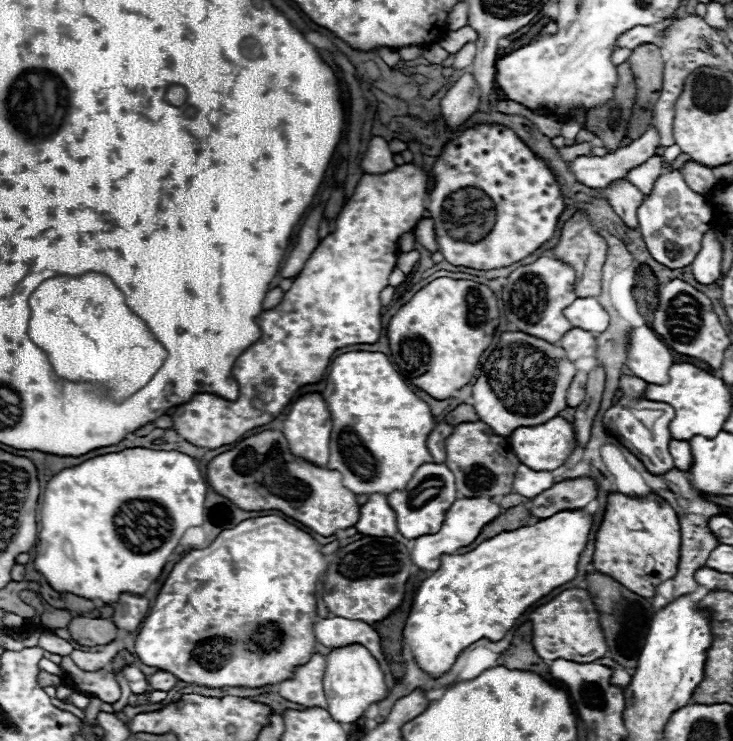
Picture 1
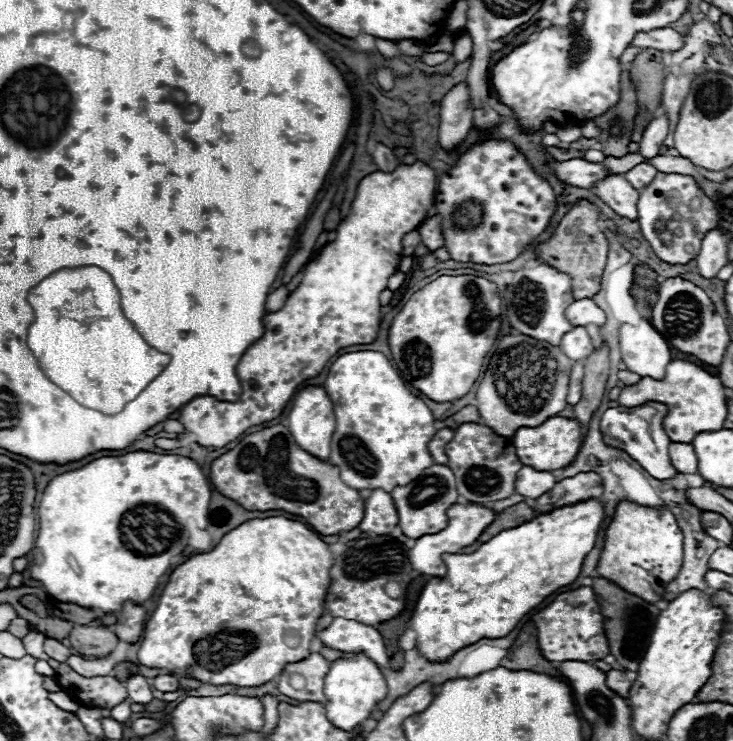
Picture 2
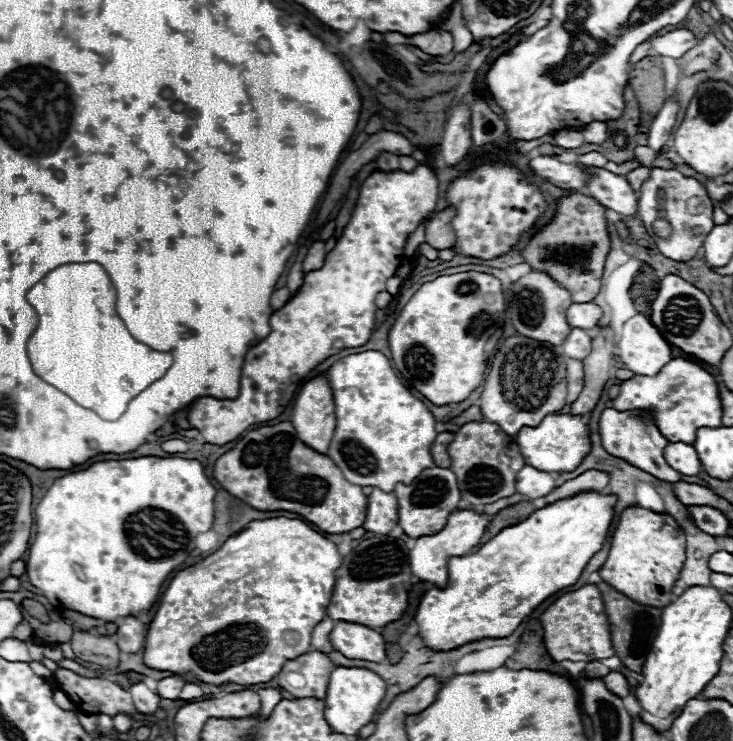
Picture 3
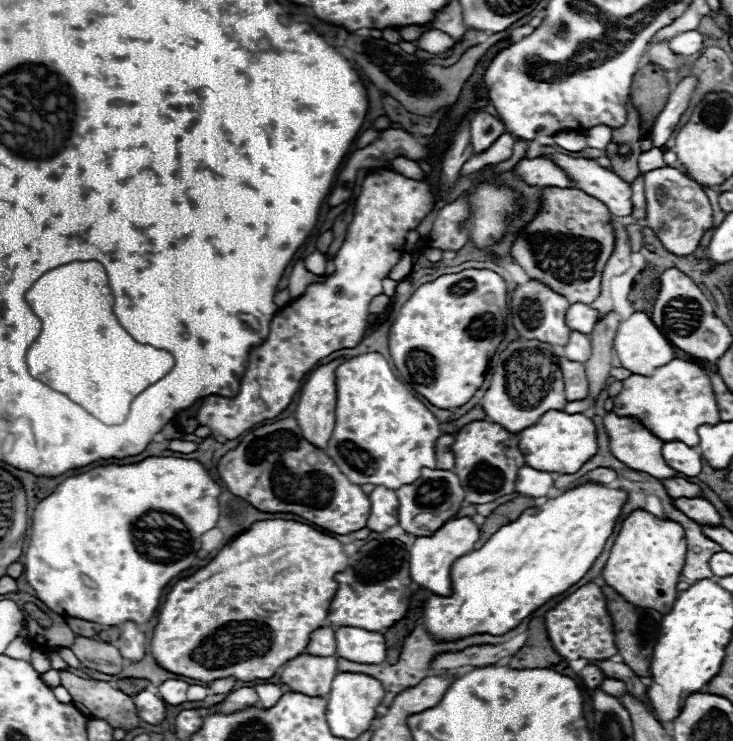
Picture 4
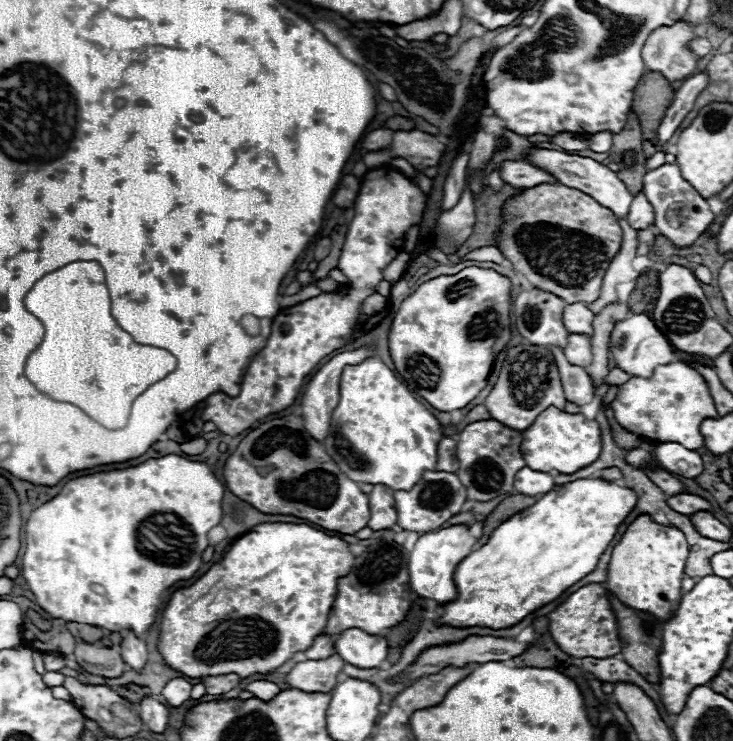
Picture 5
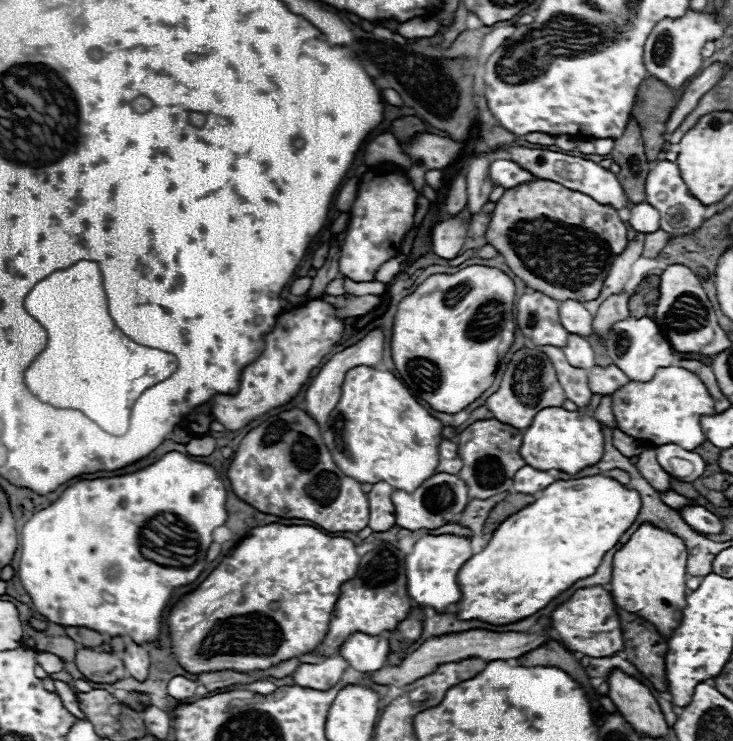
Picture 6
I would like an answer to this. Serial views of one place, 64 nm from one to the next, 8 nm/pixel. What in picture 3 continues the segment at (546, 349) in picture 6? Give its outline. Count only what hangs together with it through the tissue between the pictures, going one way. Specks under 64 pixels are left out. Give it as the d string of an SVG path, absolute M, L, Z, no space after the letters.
M566 360L566 382L568 382L568 396L566 396L566 402L572 404L580 392L582 392L582 386L584 386L584 366L580 360Z

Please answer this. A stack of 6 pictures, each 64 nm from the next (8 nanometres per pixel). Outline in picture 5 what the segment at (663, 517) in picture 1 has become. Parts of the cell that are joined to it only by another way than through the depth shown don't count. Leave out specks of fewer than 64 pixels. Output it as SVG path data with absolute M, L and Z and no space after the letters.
M648 514L634 518L618 544L612 548L608 564L606 588L620 598L622 604L654 614L658 620L668 620L678 610L682 598L682 578L688 558L688 542L676 526L654 522Z

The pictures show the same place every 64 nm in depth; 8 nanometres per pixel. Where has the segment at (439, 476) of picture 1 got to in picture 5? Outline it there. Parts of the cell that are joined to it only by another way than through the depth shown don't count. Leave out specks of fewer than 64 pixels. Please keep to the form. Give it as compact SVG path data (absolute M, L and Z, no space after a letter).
M428 470L412 490L396 490L394 500L396 500L396 512L398 512L396 524L402 530L432 532L432 530L438 530L448 518L456 516L462 510L462 504L466 502L466 490L456 474Z

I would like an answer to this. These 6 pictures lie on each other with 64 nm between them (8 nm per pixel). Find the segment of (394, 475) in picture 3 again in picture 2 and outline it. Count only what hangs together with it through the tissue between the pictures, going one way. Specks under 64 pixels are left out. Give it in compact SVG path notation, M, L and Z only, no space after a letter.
M374 350L364 352L348 352L332 362L328 378L326 378L326 394L334 402L334 416L336 416L336 430L332 434L332 452L330 464L340 468L344 484L356 490L376 490L382 488L384 492L392 492L396 486L410 484L420 470L434 464L428 442L436 434L434 416L430 408L410 392L410 388L400 376L393 363L382 354Z

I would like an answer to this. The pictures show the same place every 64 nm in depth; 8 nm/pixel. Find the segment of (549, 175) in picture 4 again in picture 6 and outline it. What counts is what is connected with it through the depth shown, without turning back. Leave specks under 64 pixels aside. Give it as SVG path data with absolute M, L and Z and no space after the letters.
M494 160L490 164L490 180L504 188L516 188L520 184L526 184L538 178L512 160Z

